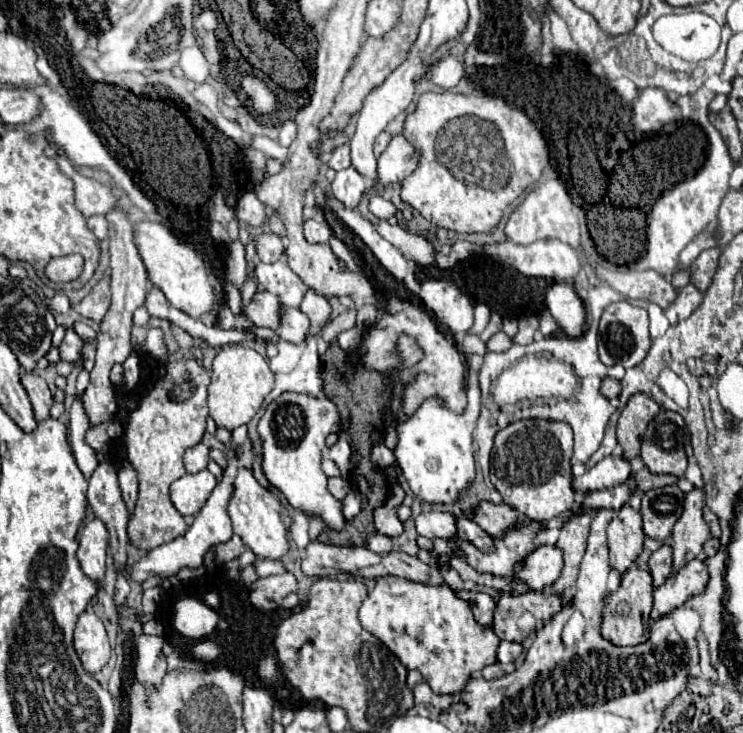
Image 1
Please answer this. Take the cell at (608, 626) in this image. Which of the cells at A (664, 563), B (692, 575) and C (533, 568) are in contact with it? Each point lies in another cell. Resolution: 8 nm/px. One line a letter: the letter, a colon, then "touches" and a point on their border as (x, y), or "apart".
A: touches (652, 578)
B: touches (652, 605)
C: apart

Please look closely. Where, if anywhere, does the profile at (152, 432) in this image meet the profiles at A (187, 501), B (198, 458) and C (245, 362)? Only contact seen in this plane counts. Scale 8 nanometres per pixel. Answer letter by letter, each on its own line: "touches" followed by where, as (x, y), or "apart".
A: touches (170, 497)
B: touches (183, 454)
C: touches (207, 394)

